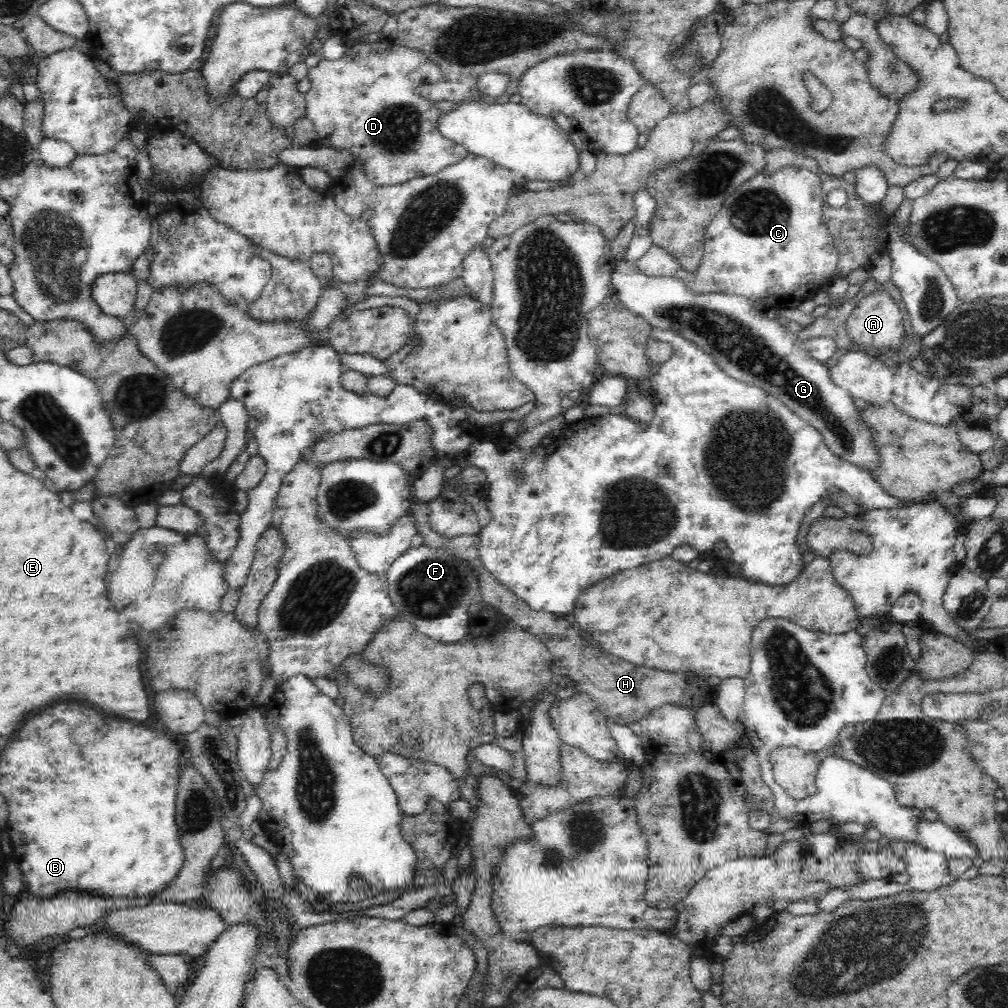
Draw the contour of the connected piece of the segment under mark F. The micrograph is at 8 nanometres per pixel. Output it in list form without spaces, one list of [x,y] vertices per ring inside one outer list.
[[[410,546],[384,572],[388,596],[397,618],[411,623],[418,632],[443,643],[456,642],[474,628],[468,608],[481,600],[479,576],[465,560],[454,556],[445,546]]]

